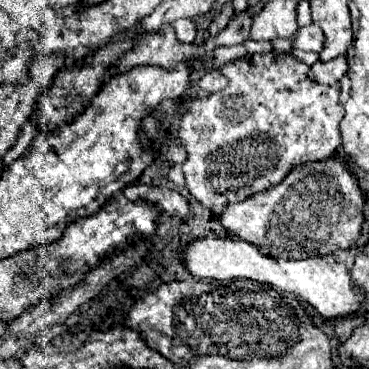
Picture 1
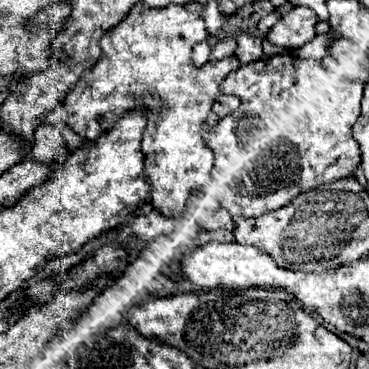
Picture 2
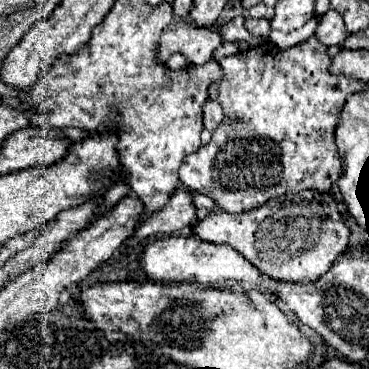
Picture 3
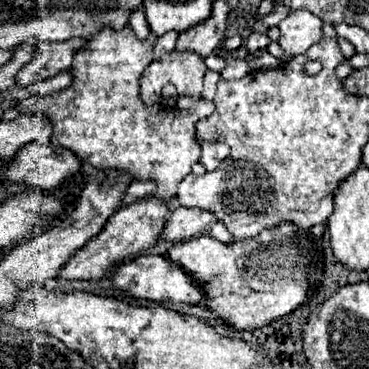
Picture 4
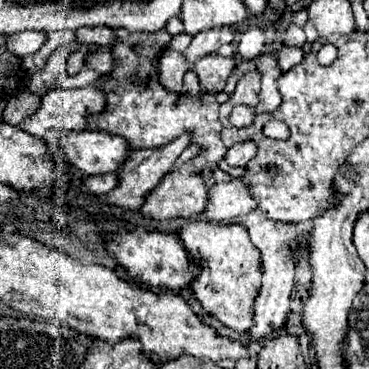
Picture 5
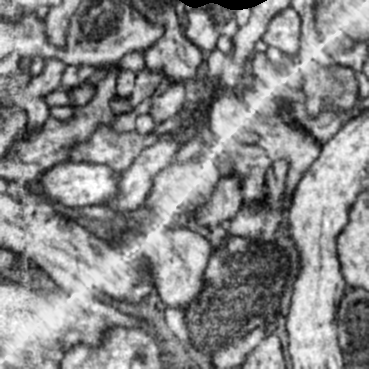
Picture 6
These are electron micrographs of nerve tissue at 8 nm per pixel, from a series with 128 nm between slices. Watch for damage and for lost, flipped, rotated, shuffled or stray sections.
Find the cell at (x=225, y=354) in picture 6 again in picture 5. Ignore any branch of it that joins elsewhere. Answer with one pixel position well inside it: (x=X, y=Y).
(x=276, y=240)

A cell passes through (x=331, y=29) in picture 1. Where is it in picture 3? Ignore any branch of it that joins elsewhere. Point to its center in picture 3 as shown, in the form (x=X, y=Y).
(x=358, y=15)

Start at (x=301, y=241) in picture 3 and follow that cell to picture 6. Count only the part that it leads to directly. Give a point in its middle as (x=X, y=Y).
(x=177, y=257)

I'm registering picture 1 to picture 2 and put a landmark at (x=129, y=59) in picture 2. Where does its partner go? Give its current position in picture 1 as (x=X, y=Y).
(x=118, y=42)

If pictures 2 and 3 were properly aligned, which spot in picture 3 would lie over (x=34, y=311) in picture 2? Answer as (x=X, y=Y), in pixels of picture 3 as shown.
(x=13, y=290)

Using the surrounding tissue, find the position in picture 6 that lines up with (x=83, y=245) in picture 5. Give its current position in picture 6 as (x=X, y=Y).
(x=51, y=277)

